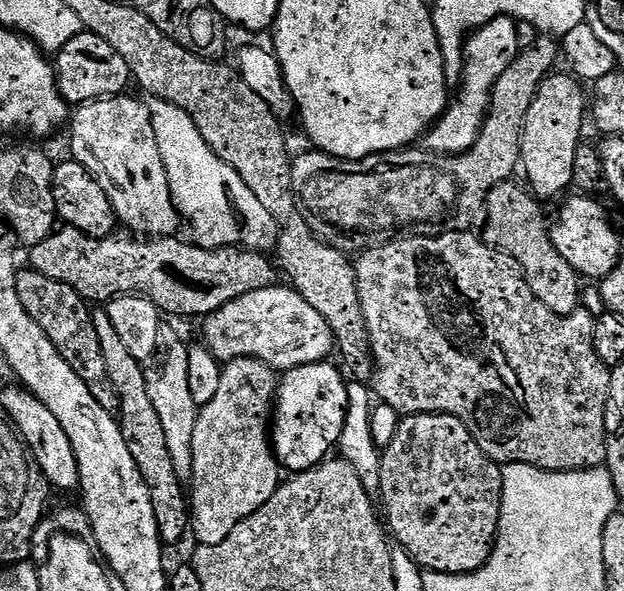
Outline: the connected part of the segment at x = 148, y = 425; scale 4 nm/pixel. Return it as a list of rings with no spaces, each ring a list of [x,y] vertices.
[[[108,320],[96,323],[95,329],[99,348],[102,349],[103,362],[106,364],[106,376],[109,377],[118,396],[119,427],[122,438],[126,442],[127,452],[133,457],[137,472],[149,489],[162,543],[166,547],[173,546],[184,534],[190,533],[191,511],[187,505],[186,491],[184,489],[181,491],[181,482],[177,479],[176,468],[173,467],[176,466],[175,460],[166,448],[163,426],[159,424],[159,418],[155,416],[155,408],[151,408],[151,402],[147,396],[145,370],[142,363],[134,360],[127,352],[127,348],[123,348],[123,342],[119,340],[115,328],[111,328]]]

